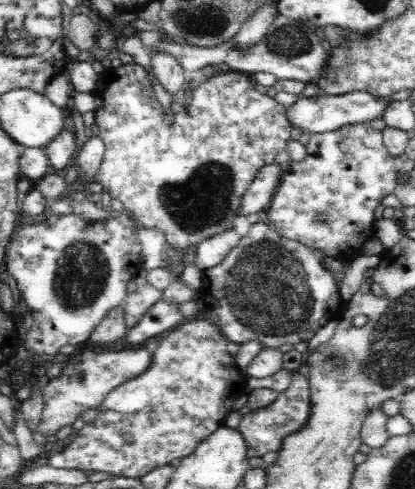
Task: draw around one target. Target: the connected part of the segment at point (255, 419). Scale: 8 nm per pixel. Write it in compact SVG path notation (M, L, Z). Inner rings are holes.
M295 371L290 386L280 392L273 403L243 415L236 429L241 432L247 445L247 458L261 458L266 453L279 452L283 446L283 439L291 433L301 431L307 425L307 421L309 421L309 382L307 377Z

